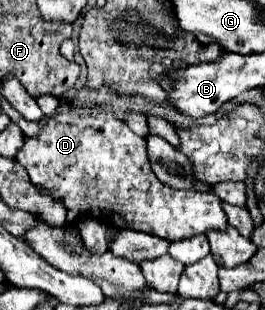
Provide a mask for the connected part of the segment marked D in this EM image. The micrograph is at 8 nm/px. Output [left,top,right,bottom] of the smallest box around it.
[19,109,227,241]

